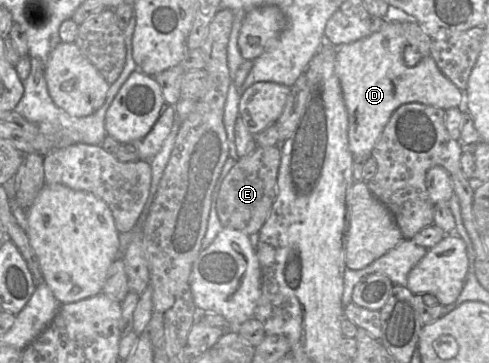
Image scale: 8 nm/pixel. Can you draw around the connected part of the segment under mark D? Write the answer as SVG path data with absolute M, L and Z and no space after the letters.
M385 20L382 27L368 37L350 44L336 47L335 73L339 79L344 103L348 113L348 143L354 158L369 158L372 150L388 124L392 114L401 105L422 103L448 110L463 107L465 94L438 68L432 57L423 56L413 67L404 61L404 50L408 46L400 21Z

